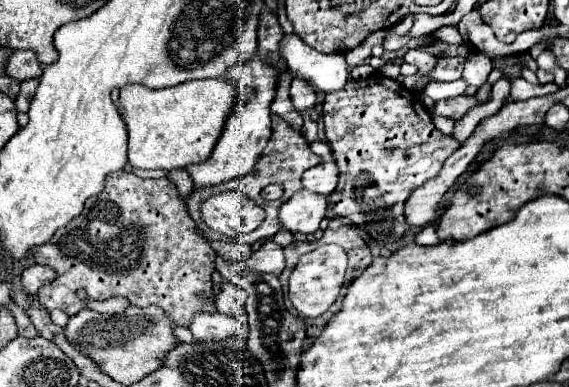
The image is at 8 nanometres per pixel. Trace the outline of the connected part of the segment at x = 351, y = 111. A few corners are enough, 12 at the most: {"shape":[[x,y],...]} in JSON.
{"shape":[[385,76],[323,102],[335,214],[399,240],[461,144]]}

